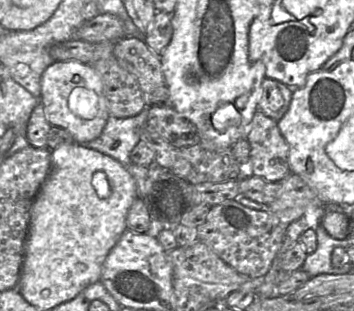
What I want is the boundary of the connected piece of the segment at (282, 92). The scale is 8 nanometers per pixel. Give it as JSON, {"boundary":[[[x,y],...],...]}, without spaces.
{"boundary":[[[264,78],[258,111],[275,121],[280,120],[289,108],[292,93],[293,89],[282,82]]]}

